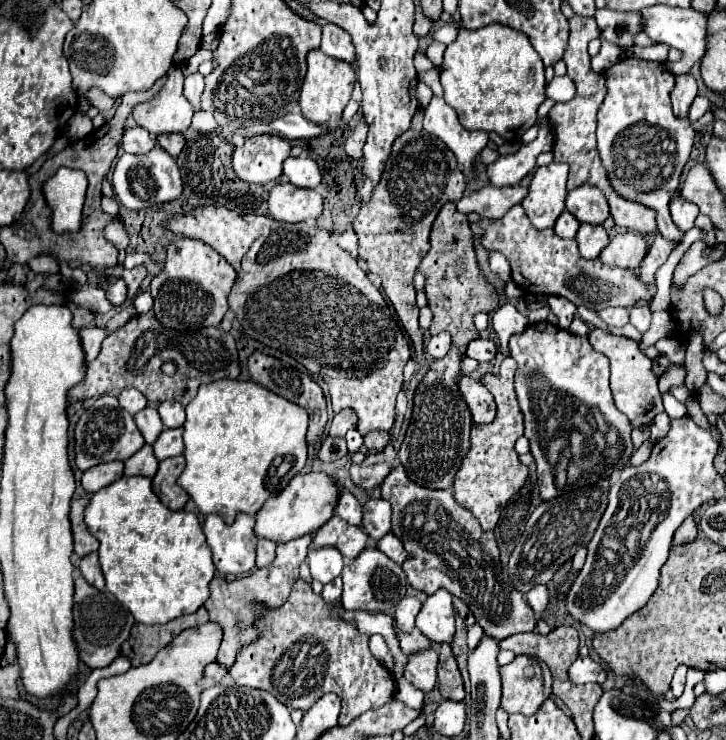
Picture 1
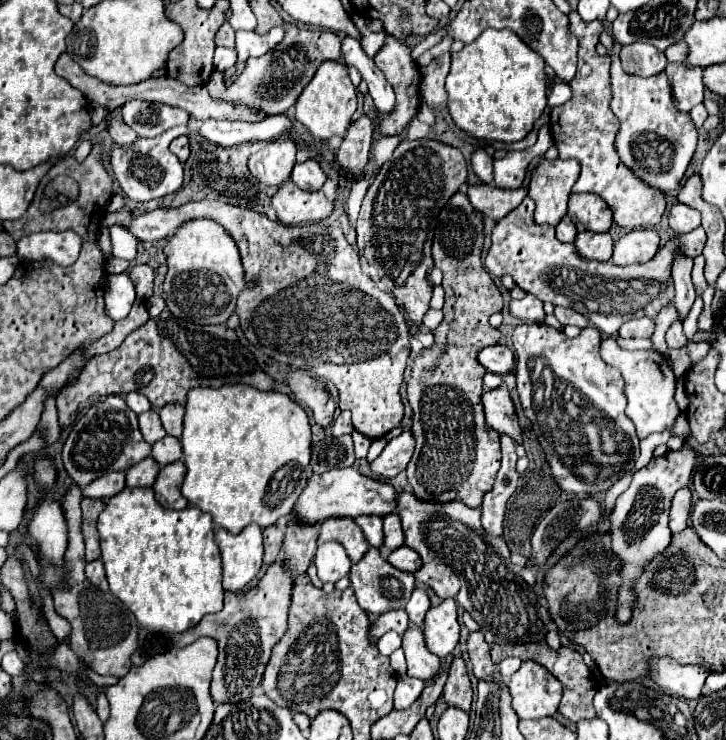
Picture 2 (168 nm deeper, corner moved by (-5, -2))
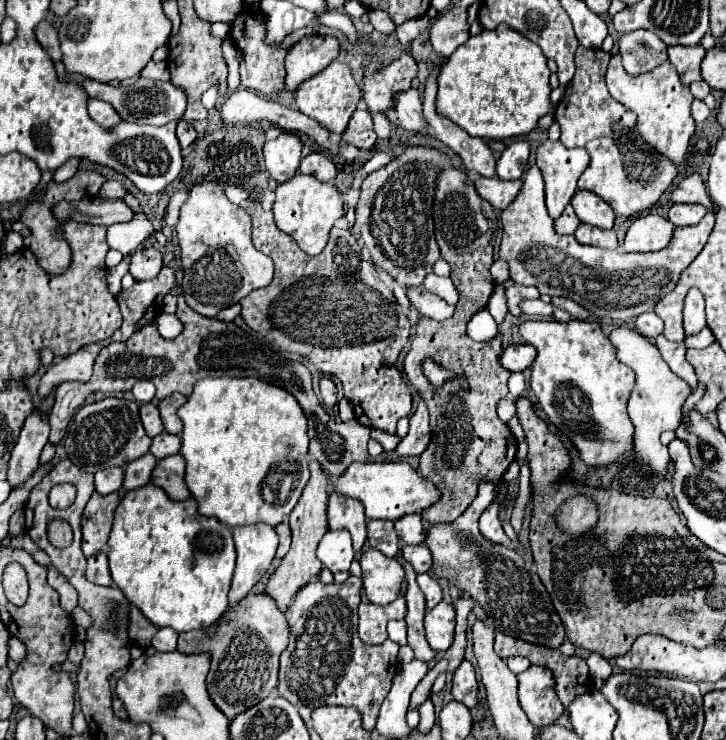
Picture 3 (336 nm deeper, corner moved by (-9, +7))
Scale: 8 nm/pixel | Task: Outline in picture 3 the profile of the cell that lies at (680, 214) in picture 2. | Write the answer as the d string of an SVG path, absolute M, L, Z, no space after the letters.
M672 204L668 210L668 220L674 226L692 226L700 222L706 214L706 208L700 204Z

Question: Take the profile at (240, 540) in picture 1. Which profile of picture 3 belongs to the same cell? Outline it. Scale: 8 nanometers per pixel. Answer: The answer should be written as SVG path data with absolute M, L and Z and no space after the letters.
M248 524L248 526L236 526L234 528L234 544L236 544L236 570L232 576L232 586L228 600L234 606L238 600L242 600L252 586L264 576L268 570L276 546L278 536L272 526L268 524Z

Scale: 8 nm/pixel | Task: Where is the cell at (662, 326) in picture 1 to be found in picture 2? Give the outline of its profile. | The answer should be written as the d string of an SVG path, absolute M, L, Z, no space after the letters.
M526 197L492 229L492 247L484 259L484 265L488 273L496 277L510 275L522 291L536 295L540 301L550 301L552 305L574 309L602 333L616 335L624 321L636 317L654 319L660 309L672 301L672 263L678 251L686 257L698 257L704 249L704 243L706 233L702 227L698 227L686 235L672 237L648 263L618 267L610 261L590 261L578 255L576 247L570 243L560 243L554 235L554 227L536 225L534 201Z

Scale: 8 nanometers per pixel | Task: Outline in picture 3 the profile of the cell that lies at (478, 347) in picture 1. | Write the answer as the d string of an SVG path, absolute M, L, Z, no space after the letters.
M510 344L500 354L500 366L506 366L510 372L522 372L532 366L536 350L530 344Z

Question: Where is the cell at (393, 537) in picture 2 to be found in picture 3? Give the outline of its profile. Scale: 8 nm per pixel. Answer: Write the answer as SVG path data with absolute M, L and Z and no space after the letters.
M408 514L396 520L396 532L402 544L420 544L424 542L424 526L420 514Z

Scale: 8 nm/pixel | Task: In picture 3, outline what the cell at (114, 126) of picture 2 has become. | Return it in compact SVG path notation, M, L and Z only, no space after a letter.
M90 98L88 112L104 128L112 128L112 126L120 124L120 120L122 120L120 114L116 114L116 110L110 102L104 102L104 100L98 100L98 98Z

